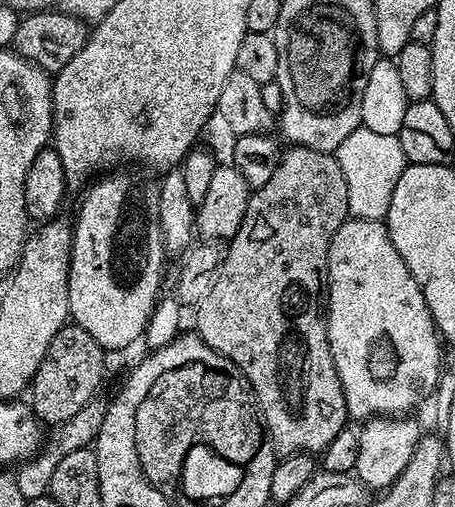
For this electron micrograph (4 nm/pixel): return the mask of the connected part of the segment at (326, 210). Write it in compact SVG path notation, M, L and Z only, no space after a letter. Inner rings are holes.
M292 146L289 151L285 158L283 155L277 161L274 176L270 176L270 180L266 180L266 184L262 184L262 188L249 193L246 216L242 216L242 228L238 228L238 232L227 243L224 250L224 262L220 265L219 273L216 275L214 288L211 289L210 296L206 296L206 300L202 300L202 304L195 307L196 326L194 326L194 330L206 345L229 358L246 376L246 380L252 386L252 392L256 396L256 402L260 406L268 439L272 442L272 447L276 449L277 455L311 454L316 456L330 444L330 440L334 440L334 436L338 436L338 432L345 430L350 422L342 380L338 380L338 372L334 368L334 356L330 352L326 302L322 297L326 290L328 276L328 245L332 243L332 237L336 235L338 228L348 221L350 215L346 200L346 176L342 176L342 168L338 164L335 153L318 152L314 148L305 146Z

